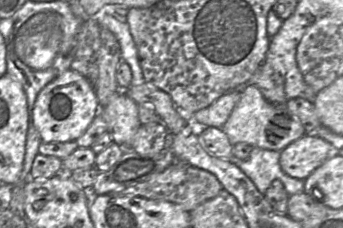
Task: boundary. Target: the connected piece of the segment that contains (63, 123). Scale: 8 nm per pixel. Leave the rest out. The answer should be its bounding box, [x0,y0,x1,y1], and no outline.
[33,69,99,143]

